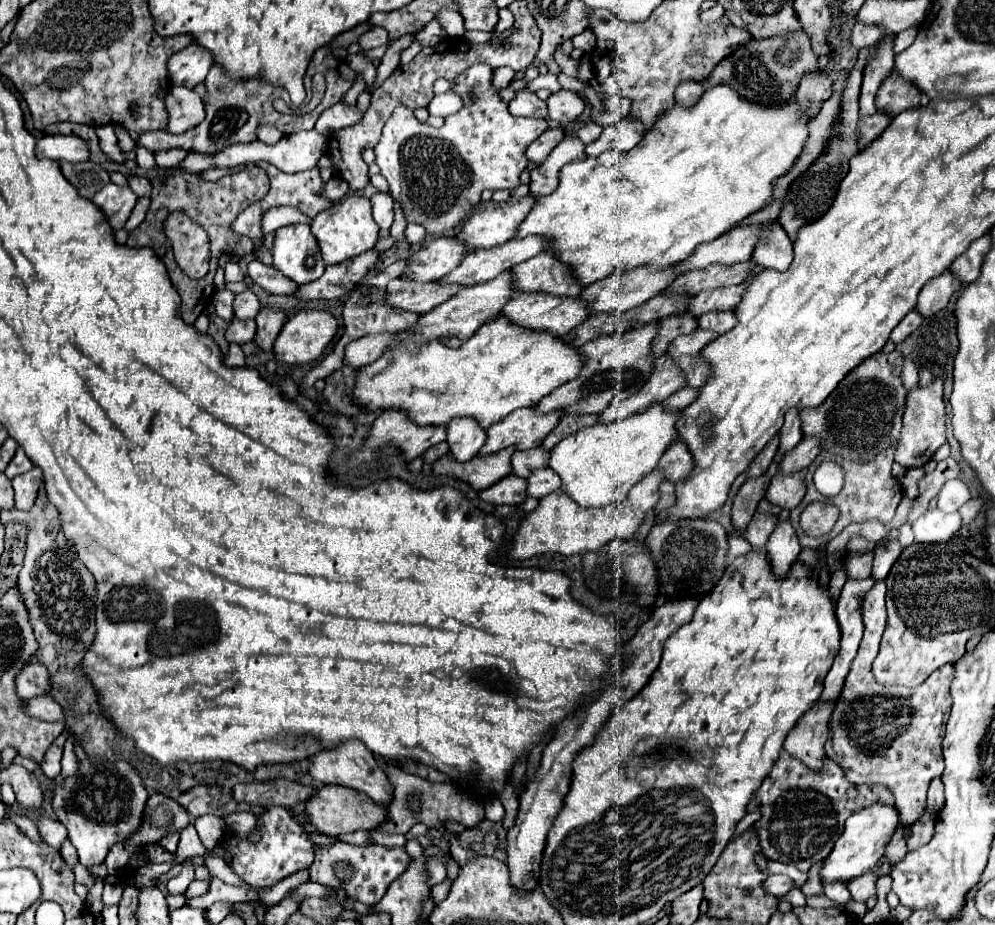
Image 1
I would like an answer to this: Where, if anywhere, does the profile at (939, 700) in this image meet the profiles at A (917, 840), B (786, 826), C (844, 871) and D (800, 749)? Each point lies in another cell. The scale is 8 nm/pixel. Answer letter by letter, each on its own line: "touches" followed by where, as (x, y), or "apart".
A: touches (919, 821)
B: touches (864, 783)
C: touches (899, 814)
D: touches (829, 716)

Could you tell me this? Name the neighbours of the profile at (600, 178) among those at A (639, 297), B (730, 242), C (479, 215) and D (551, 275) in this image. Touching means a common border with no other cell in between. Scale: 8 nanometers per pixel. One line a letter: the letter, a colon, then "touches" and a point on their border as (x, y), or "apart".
A: touches (630, 270)
B: touches (706, 242)
C: touches (524, 218)
D: touches (565, 266)

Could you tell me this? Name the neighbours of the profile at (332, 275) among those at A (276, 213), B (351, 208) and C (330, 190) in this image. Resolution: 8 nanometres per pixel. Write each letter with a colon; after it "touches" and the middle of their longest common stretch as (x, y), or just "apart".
A: apart
B: touches (350, 258)
C: apart

